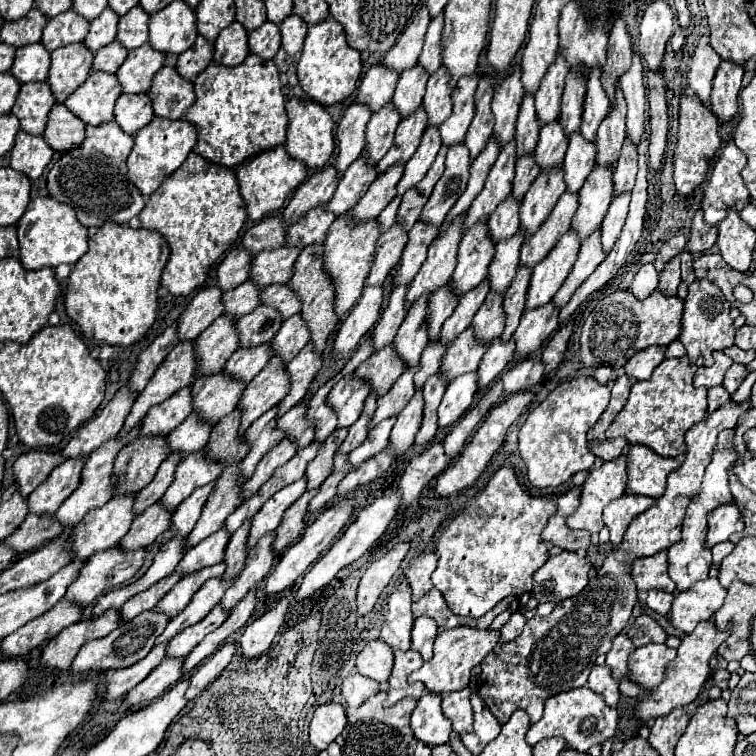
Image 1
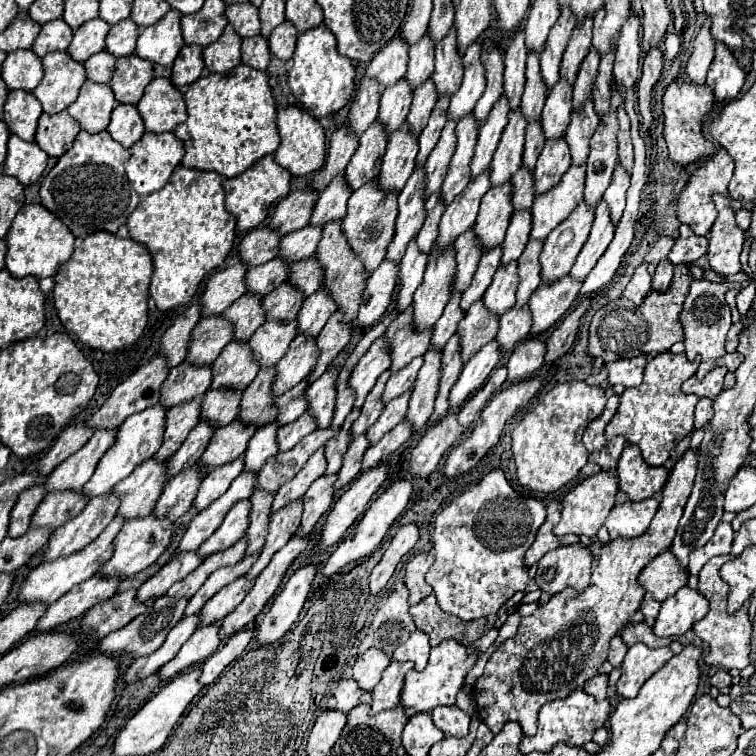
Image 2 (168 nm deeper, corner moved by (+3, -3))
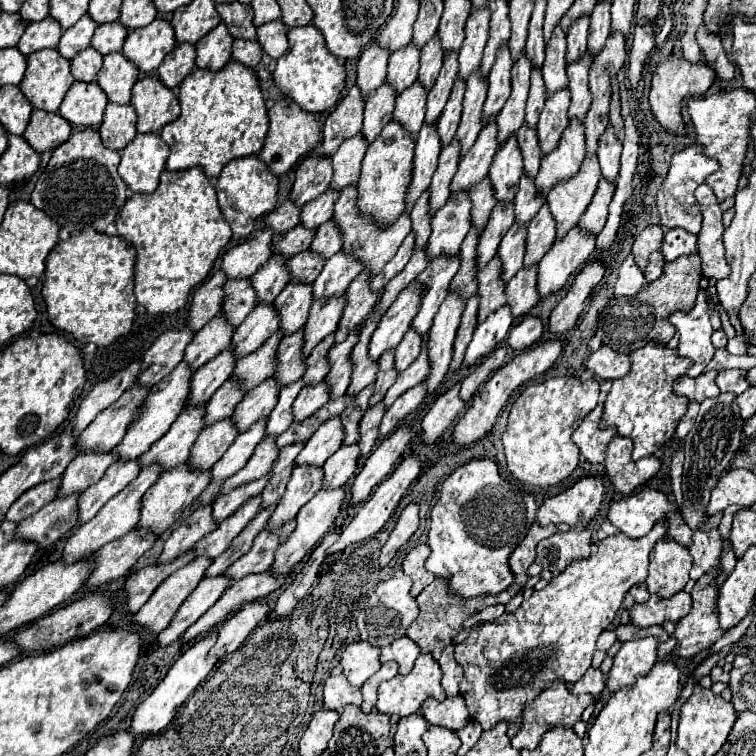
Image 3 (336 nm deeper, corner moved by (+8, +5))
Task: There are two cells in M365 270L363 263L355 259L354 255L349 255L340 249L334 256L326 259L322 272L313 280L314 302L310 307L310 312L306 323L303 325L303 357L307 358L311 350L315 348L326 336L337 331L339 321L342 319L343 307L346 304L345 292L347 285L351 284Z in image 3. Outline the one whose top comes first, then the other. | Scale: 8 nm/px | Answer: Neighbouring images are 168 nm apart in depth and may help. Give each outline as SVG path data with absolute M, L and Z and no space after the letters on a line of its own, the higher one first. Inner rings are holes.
M340 249L334 256L326 259L322 272L313 280L314 298L340 297L362 270L365 270L363 263Z
M345 293L337 298L314 299L312 307L303 325L303 357L307 358L326 336L337 331L342 319L343 307L346 304Z

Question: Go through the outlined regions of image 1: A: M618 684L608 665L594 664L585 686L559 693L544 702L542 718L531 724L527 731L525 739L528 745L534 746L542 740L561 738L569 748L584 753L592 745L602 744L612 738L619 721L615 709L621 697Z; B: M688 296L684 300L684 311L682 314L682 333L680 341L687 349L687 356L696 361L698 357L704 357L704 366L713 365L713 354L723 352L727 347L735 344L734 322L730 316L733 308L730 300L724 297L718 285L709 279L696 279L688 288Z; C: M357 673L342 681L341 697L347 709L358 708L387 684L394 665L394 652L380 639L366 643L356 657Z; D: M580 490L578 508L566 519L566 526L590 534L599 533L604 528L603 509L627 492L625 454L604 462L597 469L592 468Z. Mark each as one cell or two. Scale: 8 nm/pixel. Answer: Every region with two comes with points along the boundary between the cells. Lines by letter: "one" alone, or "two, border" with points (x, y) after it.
A: two, border (586, 684), (589, 688), (599, 693), (608, 705), (615, 707)
B: one
C: two, border (357, 672), (375, 680), (382, 687)
D: one

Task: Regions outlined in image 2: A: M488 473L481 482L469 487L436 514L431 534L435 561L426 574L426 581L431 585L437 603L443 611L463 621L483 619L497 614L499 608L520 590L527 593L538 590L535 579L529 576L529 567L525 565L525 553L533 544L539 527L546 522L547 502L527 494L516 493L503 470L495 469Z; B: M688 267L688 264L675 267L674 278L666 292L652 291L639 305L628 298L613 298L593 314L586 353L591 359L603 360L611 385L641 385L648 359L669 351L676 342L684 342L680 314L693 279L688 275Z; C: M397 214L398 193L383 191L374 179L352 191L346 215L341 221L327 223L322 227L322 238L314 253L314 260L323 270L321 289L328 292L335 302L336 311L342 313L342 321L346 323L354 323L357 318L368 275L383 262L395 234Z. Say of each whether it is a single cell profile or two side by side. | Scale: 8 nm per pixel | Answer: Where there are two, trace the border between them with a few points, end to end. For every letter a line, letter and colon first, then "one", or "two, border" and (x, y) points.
A: one
B: two, border (648, 358), (641, 354), (617, 359), (605, 364)
C: two, border (340, 221), (340, 231), (346, 239), (348, 247), (357, 256), (368, 274)

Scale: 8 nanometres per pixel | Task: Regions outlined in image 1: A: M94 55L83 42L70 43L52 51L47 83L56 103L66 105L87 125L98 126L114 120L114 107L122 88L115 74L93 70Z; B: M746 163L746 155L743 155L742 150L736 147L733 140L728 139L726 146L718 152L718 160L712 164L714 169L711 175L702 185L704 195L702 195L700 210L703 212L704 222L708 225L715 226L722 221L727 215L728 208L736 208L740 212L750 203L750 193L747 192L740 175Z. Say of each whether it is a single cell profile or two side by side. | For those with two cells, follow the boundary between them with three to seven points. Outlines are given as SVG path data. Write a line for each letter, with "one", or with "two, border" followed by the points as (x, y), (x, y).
A: two, border (92, 69), (81, 85), (63, 104)
B: one

